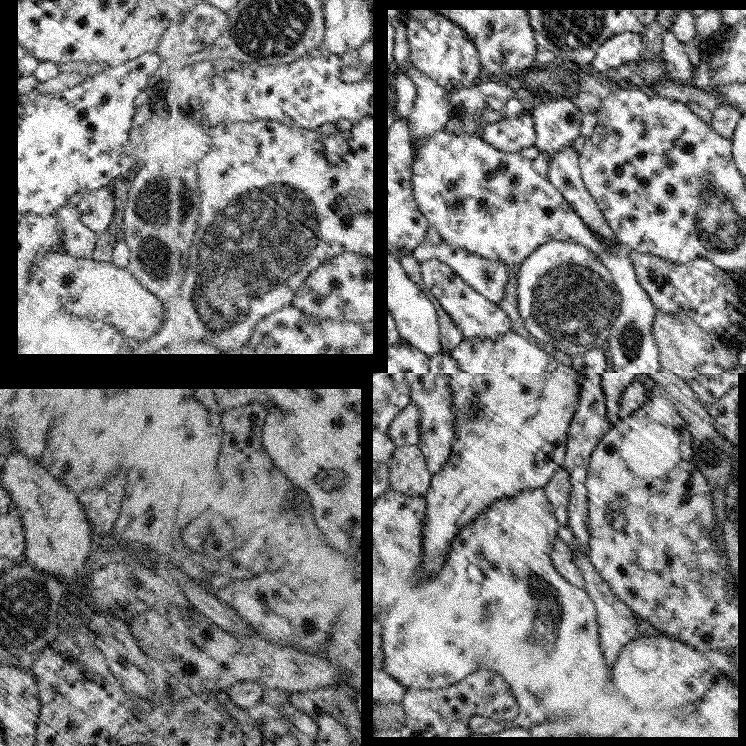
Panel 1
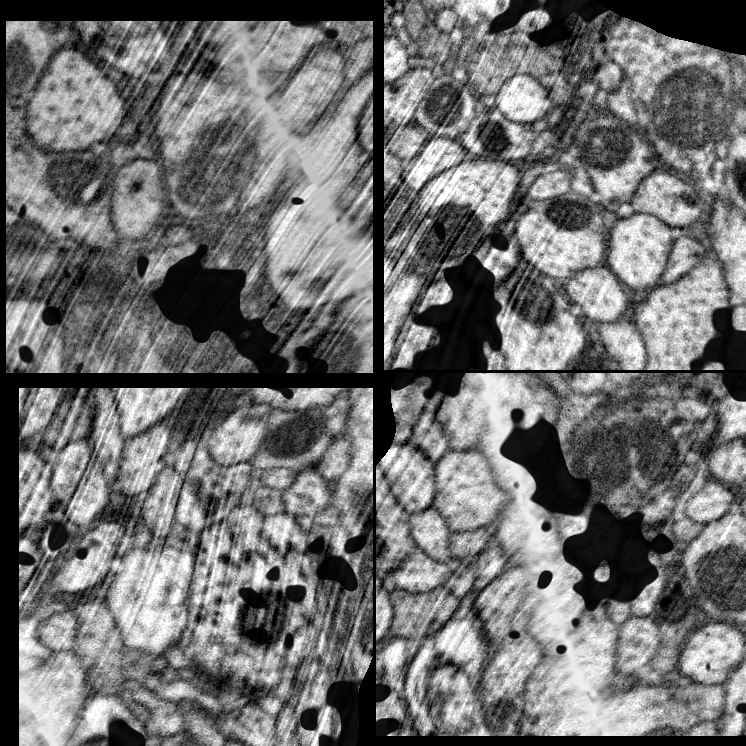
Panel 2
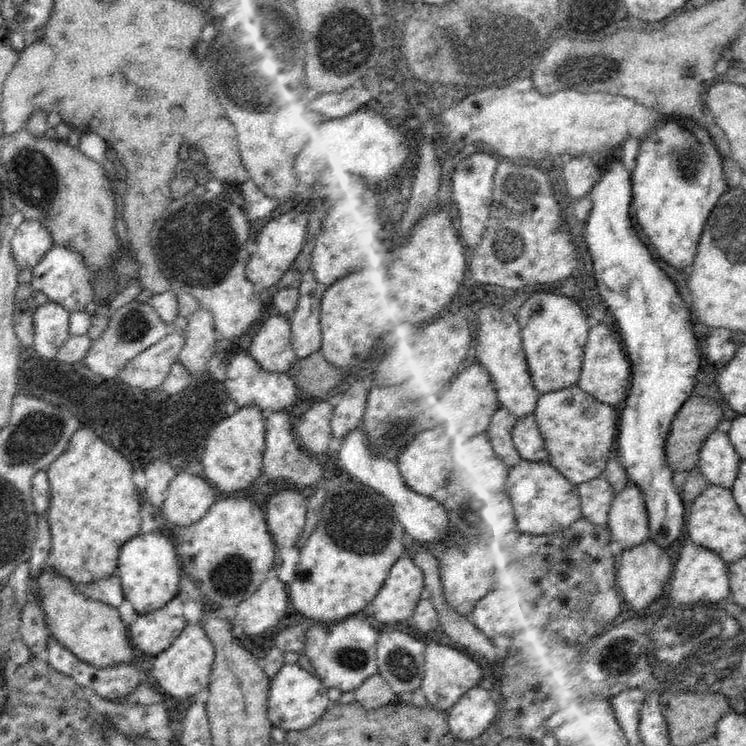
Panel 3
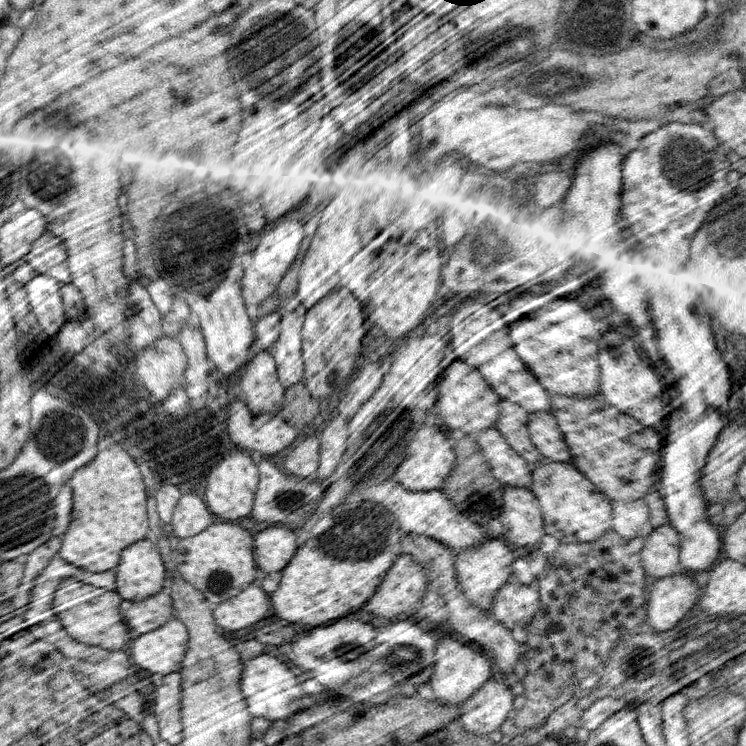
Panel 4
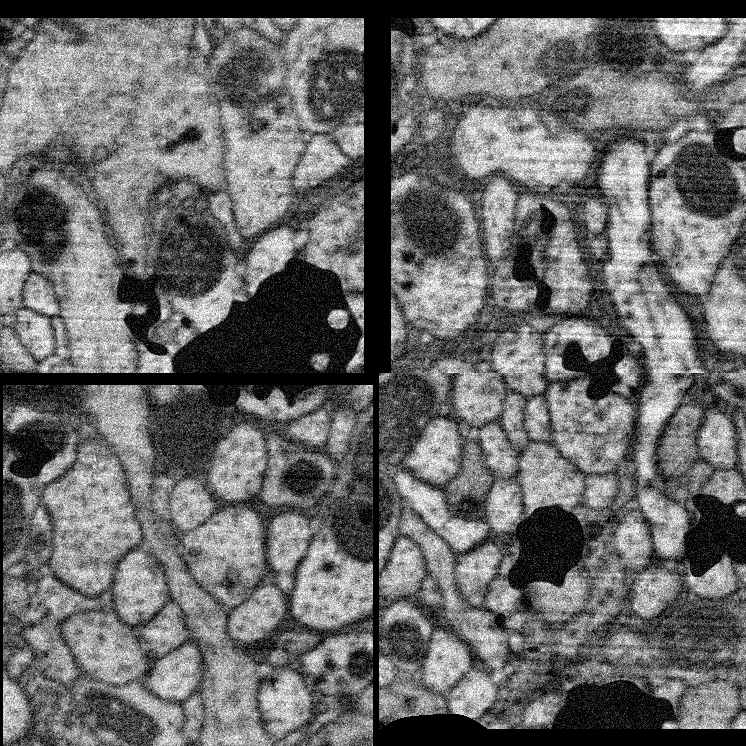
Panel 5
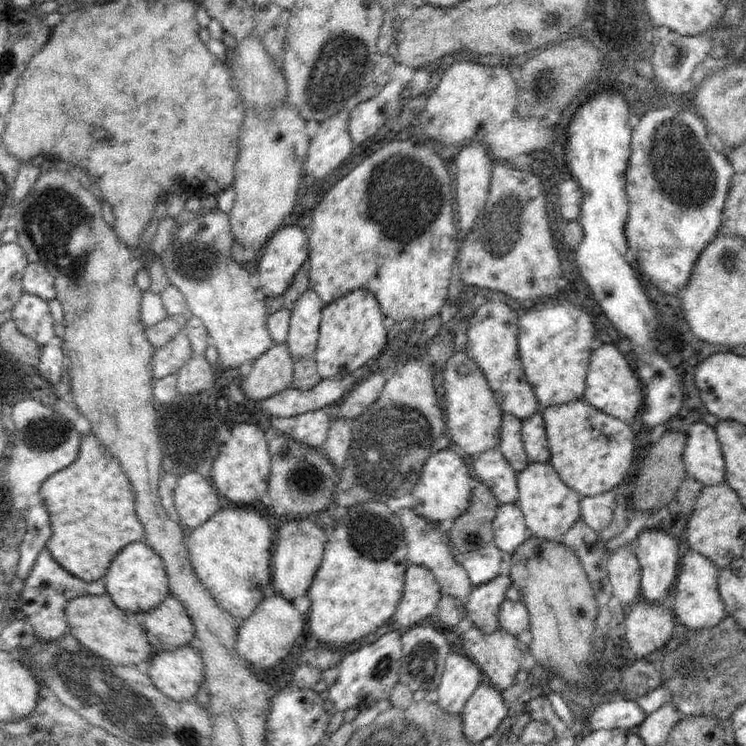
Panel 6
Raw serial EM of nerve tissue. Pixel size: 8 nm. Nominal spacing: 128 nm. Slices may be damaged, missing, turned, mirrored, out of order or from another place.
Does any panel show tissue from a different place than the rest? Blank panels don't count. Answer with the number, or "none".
1

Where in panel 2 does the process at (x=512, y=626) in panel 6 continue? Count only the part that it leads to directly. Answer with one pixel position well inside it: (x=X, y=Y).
(x=713, y=501)

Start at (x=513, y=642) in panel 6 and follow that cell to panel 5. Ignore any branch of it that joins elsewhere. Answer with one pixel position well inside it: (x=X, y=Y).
(x=481, y=629)

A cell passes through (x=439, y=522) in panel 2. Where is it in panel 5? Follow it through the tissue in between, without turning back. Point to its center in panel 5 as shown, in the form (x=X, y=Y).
(x=717, y=440)

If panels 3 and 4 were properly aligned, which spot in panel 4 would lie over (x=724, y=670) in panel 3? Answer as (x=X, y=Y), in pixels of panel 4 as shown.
(x=744, y=674)

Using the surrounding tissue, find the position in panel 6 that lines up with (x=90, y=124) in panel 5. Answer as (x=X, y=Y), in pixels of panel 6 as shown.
(x=100, y=111)

